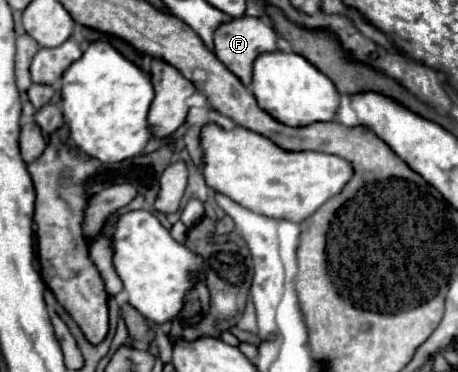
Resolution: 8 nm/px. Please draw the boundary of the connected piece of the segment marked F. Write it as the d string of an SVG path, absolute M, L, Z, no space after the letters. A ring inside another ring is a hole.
M243 16L237 20L231 20L227 24L221 24L219 30L215 32L215 56L245 84L251 84L251 72L253 72L253 62L259 54L265 52L275 52L279 50L277 46L277 36L271 24L267 24L267 20L263 18L251 18L251 16Z

